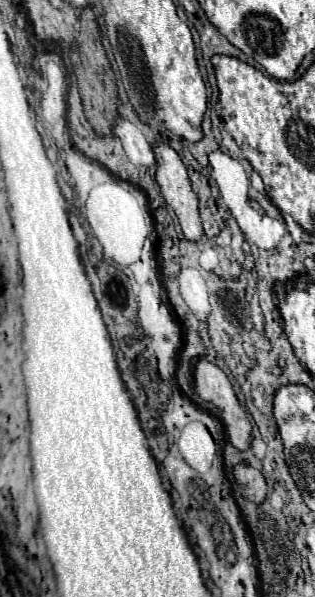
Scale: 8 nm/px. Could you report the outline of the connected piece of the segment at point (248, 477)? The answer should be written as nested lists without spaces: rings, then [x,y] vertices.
[[[239,465],[235,467],[235,479],[239,483],[241,495],[257,505],[261,505],[267,497],[267,483],[261,471],[249,467],[249,465]]]

